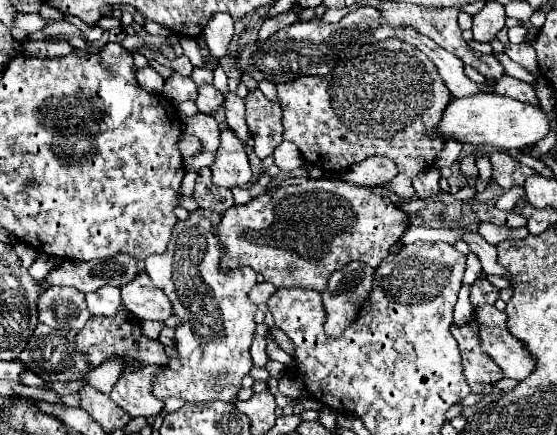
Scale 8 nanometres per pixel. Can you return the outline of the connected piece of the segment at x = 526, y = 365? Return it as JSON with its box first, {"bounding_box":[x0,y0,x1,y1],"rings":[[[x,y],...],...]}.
{"bounding_box":[472,305,534,381],"rings":[[[482,305],[474,309],[472,323],[478,327],[482,351],[502,369],[504,377],[518,381],[532,373],[534,361],[520,341],[510,335],[504,311],[498,311],[492,305]]]}

